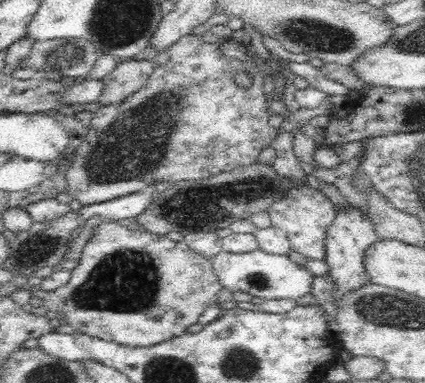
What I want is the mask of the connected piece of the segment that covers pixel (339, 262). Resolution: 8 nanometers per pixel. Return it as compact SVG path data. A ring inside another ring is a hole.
M338 208L333 224L328 226L323 259L326 262L326 268L328 268L326 275L327 280L331 282L331 288L333 288L331 295L336 309L341 306L340 300L346 294L350 294L350 292L354 292L354 290L371 283L370 275L366 273L366 267L364 267L364 259L366 259L367 251L373 245L376 245L379 240L375 225L369 217L366 218L355 208L348 210Z

